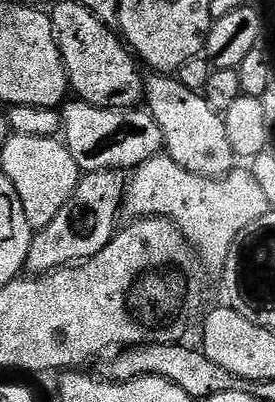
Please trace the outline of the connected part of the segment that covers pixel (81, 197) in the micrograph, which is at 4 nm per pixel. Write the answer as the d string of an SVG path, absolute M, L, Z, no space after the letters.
M121 171L88 172L78 181L78 189L68 198L64 210L31 235L25 271L30 274L55 272L58 268L91 260L116 234L114 219L123 207L127 177Z

